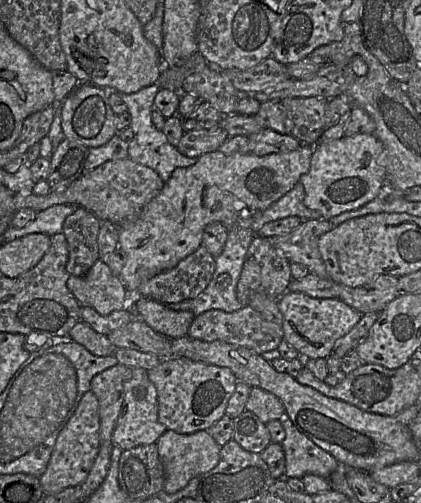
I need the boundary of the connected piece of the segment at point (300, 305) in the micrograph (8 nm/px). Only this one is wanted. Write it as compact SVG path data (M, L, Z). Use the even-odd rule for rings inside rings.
M285 292L278 299L283 316L283 340L304 359L326 359L335 343L359 322L362 314L338 298L314 298L303 293Z

